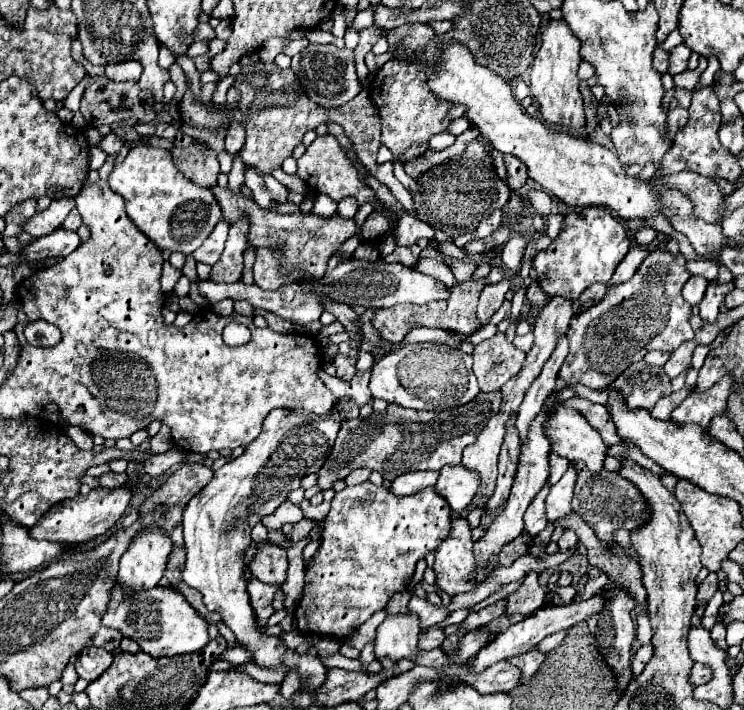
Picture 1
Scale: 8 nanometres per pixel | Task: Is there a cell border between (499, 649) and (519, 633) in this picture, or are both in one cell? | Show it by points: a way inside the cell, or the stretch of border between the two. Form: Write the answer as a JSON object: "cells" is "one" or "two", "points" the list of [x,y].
{"cells":"one","points":[[512,645]]}

